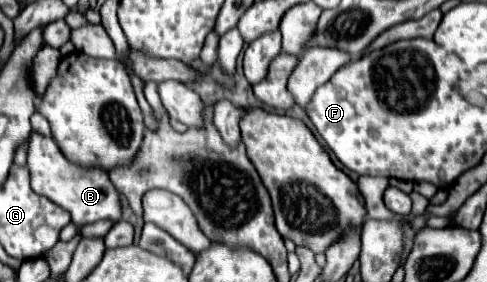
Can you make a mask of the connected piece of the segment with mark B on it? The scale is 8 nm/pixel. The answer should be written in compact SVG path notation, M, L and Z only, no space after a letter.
M30 134L28 140L28 168L32 190L40 196L46 196L60 208L68 210L72 222L78 226L92 224L98 220L118 222L122 218L120 194L108 178L108 172L102 168L86 168L70 162L56 146L52 138L42 138L40 134Z

